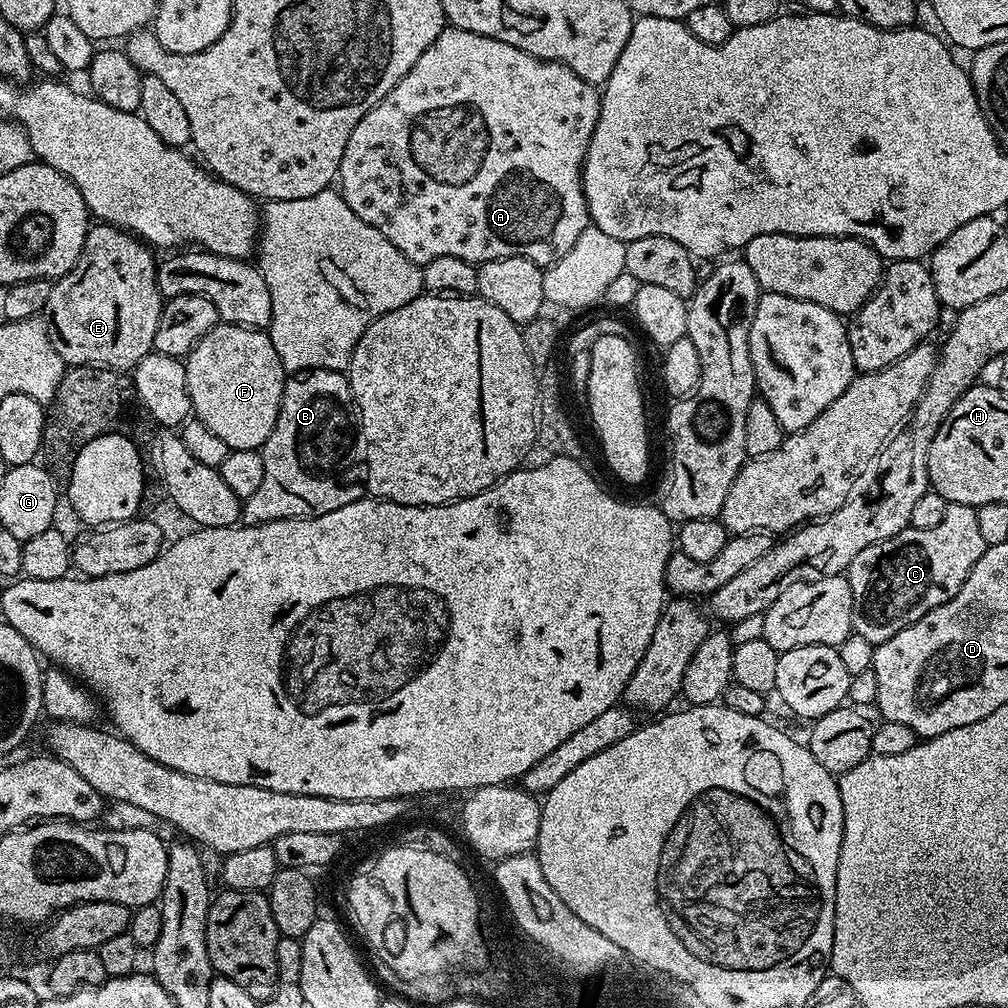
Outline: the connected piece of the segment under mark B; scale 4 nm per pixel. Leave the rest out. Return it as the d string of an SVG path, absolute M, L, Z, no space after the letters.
M308 368L305 372L291 373L284 381L284 393L282 394L282 402L280 403L280 413L274 422L274 430L270 430L270 438L266 438L262 455L264 458L264 473L262 474L262 486L258 486L258 490L254 490L254 494L250 494L242 504L242 520L244 524L265 524L266 522L274 522L275 520L302 520L313 516L321 516L327 512L338 510L342 506L346 506L355 500L363 500L366 496L366 488L363 483L360 484L344 484L344 475L351 470L362 456L362 441L358 435L358 420L354 415L354 401L352 391L348 385L348 377L344 372L335 372L334 370L326 370L325 368Z

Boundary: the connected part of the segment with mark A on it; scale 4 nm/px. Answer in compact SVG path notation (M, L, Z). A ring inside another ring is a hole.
M445 27L418 58L418 62L414 62L411 70L363 116L358 126L354 126L354 134L350 134L350 142L346 142L346 154L342 154L338 191L344 197L346 206L350 206L350 210L354 210L362 222L374 226L378 234L398 246L398 250L415 264L423 266L434 262L434 258L453 256L462 258L470 265L479 266L488 260L517 256L530 258L530 262L541 266L551 266L570 254L582 230L590 226L582 173L584 155L598 122L600 97L597 85L578 78L578 74L574 74L574 70L564 64L539 60L526 50L518 50L518 46L510 46L510 42L502 42L498 38L474 34L461 28Z

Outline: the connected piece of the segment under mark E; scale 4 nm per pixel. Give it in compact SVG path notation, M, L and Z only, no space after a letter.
M96 222L86 234L82 254L72 270L55 281L43 315L46 317L50 342L68 366L99 366L113 370L135 368L147 352L153 351L154 330L164 308L164 300L156 281L157 257L139 236L115 228L113 224Z

